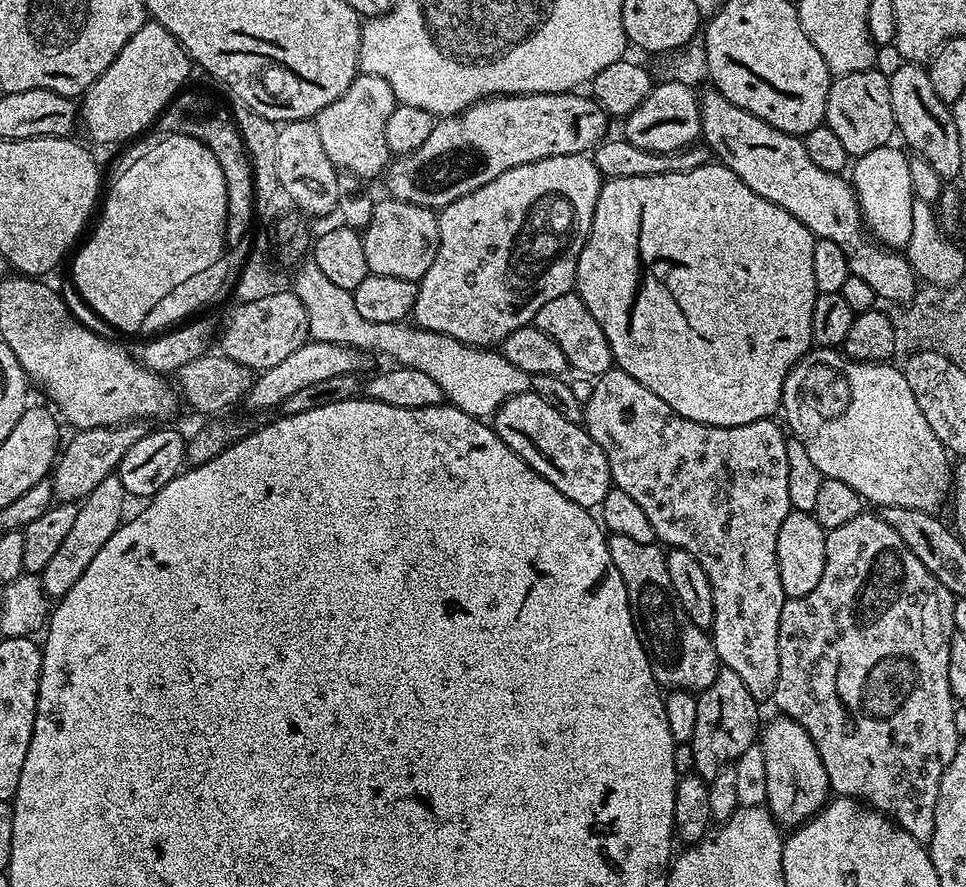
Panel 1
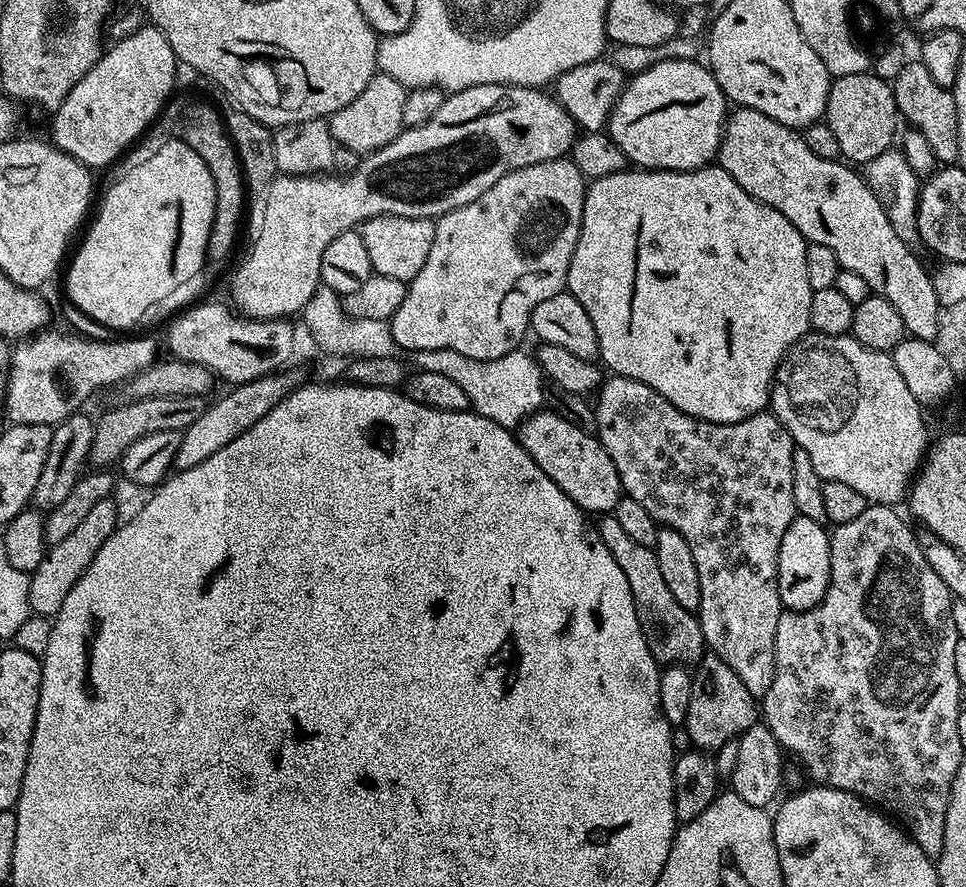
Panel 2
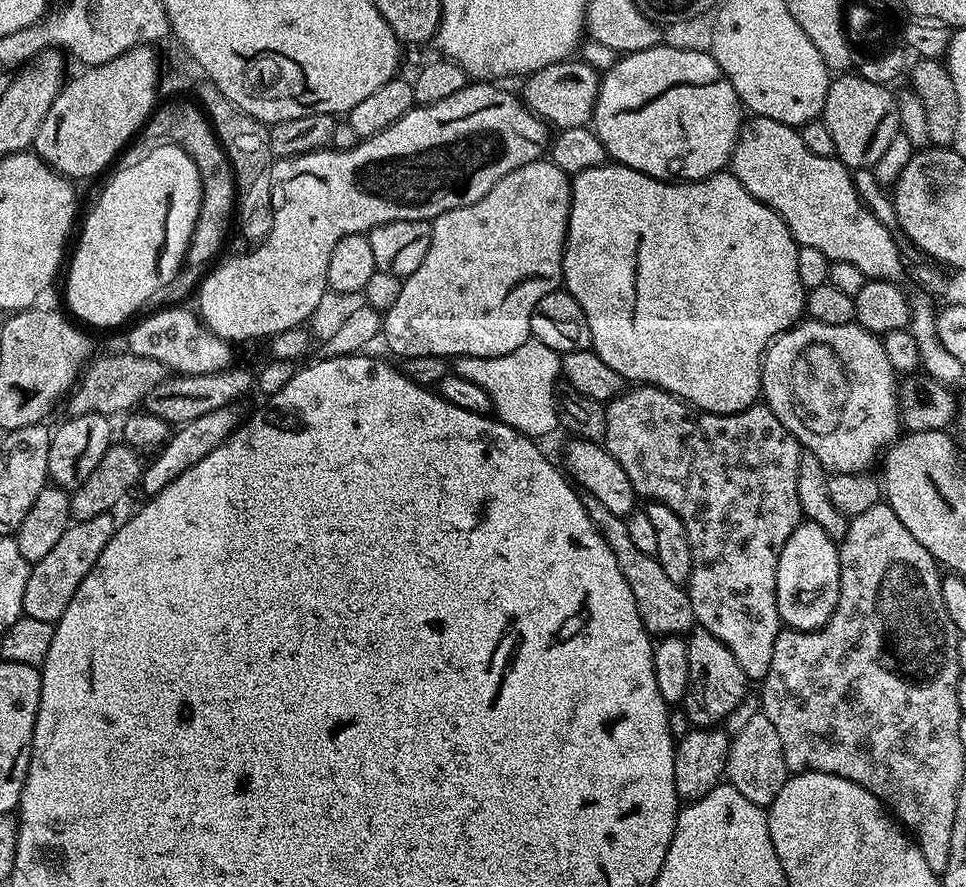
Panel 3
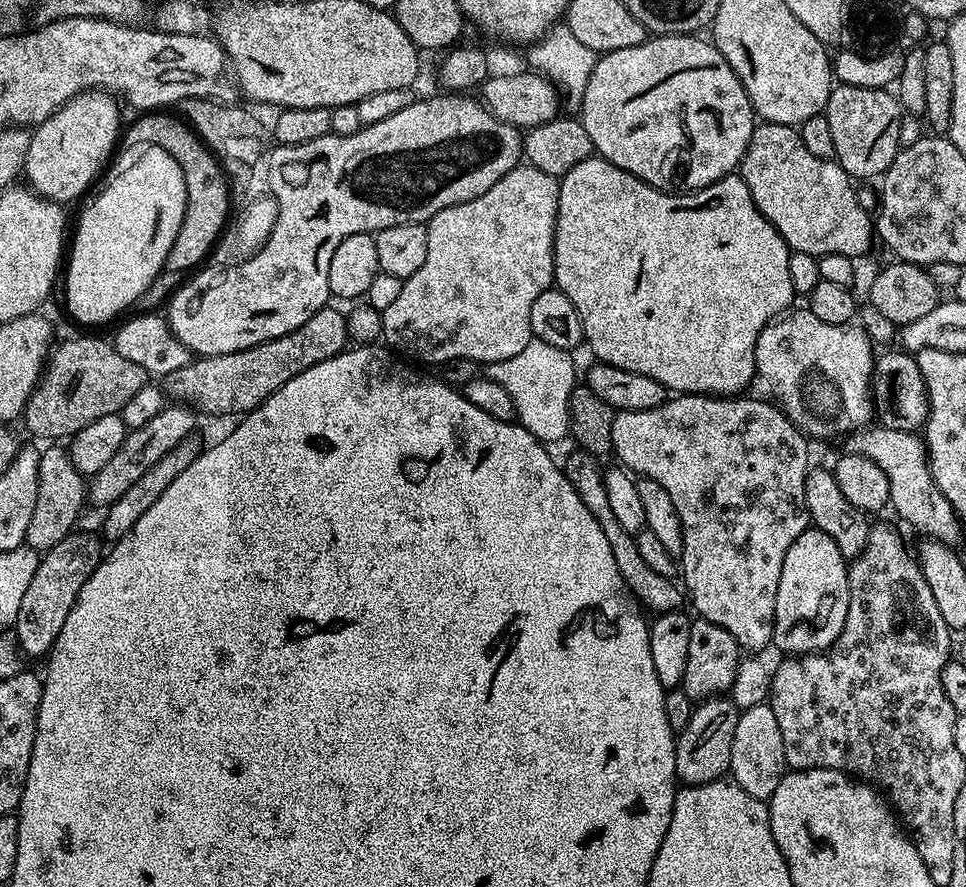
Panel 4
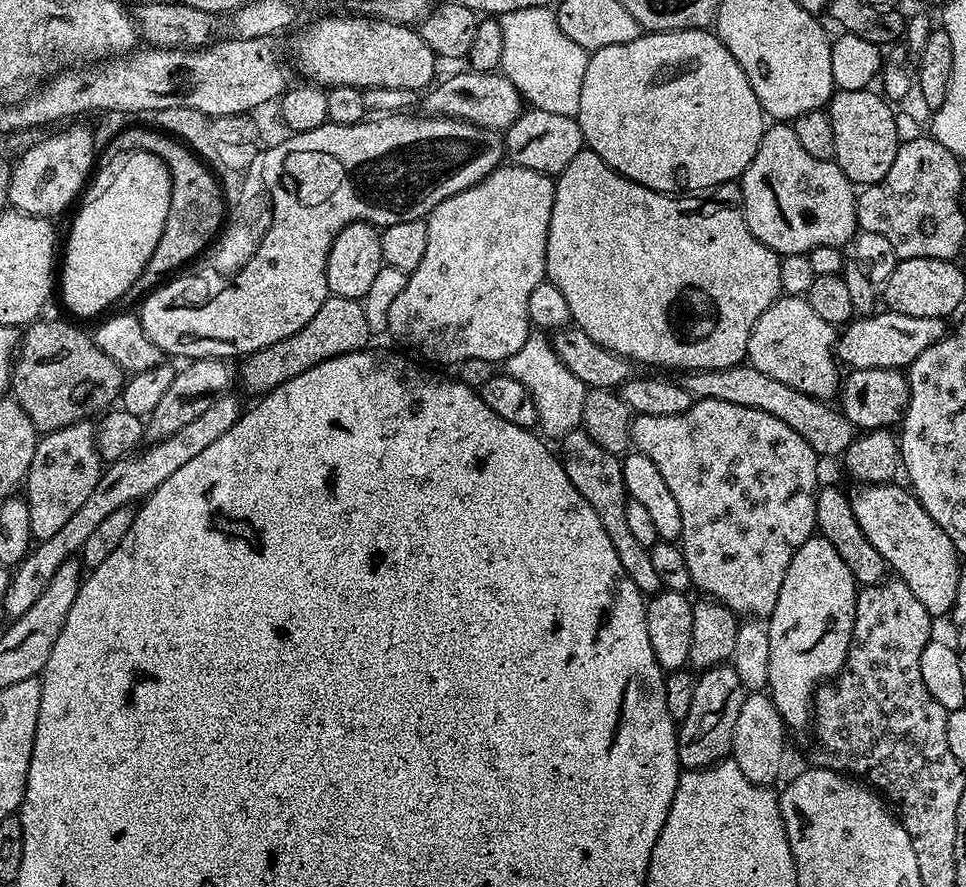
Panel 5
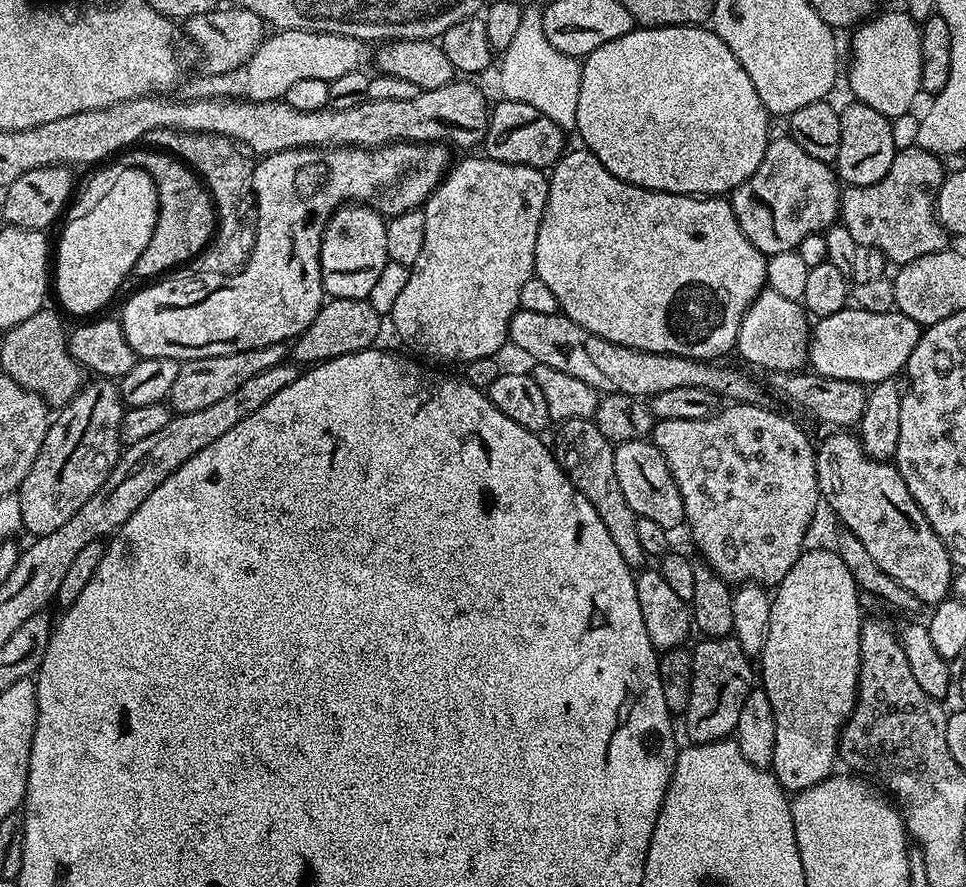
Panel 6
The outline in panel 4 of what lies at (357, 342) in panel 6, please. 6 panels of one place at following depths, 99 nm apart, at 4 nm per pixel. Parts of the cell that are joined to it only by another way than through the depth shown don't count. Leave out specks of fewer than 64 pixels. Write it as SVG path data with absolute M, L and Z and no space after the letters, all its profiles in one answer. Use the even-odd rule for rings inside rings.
M326 306L318 310L318 314L310 318L310 322L302 322L298 330L282 334L282 338L267 340L258 346L238 350L234 354L193 359L186 366L182 366L182 370L174 370L163 376L162 387L173 401L191 406L201 413L213 412L216 416L224 416L227 412L250 413L263 400L286 386L290 378L302 374L302 370L310 370L310 366L318 366L318 362L326 362L326 358L334 358L345 351L350 340L346 316L343 311L340 313L332 307Z

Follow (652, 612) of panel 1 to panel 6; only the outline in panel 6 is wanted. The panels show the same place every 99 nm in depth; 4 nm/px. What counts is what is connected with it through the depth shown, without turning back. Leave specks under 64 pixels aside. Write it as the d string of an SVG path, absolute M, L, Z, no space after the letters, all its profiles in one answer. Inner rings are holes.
M595 419L565 420L555 432L554 455L560 463L560 468L570 478L578 494L582 494L582 498L586 498L586 502L594 506L598 518L602 518L606 531L610 533L614 546L618 546L618 554L626 558L628 567L639 569L643 565L640 563L645 563L646 557L638 542L638 518L634 510L630 510L630 502L626 502L625 496L622 495L622 486L618 486L618 474L614 474L614 445L604 437L602 430L598 430Z

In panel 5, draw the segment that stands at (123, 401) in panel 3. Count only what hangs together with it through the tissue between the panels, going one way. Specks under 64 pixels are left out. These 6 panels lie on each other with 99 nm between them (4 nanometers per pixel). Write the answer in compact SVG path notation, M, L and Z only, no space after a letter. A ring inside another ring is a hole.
M37 319L23 329L20 346L12 365L10 385L10 392L16 404L22 406L22 410L26 410L26 418L34 422L37 433L40 434L65 428L79 420L91 421L92 416L99 417L101 413L111 409L117 403L126 379L124 369L118 366L118 362L114 362L114 358L110 358L108 354L102 354L102 350L89 333L87 336L82 329L75 328L64 320L44 319Z

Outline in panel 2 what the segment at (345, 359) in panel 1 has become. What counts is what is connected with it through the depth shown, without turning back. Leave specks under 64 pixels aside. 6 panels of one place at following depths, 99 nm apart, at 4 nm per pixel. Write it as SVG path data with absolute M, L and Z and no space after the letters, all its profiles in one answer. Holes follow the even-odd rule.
M277 370L268 376L254 378L254 382L229 387L225 396L218 397L213 404L211 401L205 407L204 412L198 414L198 418L194 418L192 425L180 432L178 452L174 454L172 463L173 469L181 472L190 470L190 466L198 466L198 462L206 462L206 458L210 458L210 454L222 450L222 446L234 442L234 438L238 438L238 434L250 430L250 426L254 426L254 422L266 418L266 414L270 414L270 410L274 406L278 406L278 402L285 400L302 383L302 377L298 373L288 371Z

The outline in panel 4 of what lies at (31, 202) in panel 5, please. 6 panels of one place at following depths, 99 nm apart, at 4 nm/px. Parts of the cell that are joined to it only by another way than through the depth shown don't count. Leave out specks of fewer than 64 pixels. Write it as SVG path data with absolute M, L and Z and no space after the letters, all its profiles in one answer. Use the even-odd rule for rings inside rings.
M93 90L70 98L46 122L35 125L22 176L27 187L48 200L76 200L92 184L92 179L112 156L112 147L121 139L121 105L107 92Z

